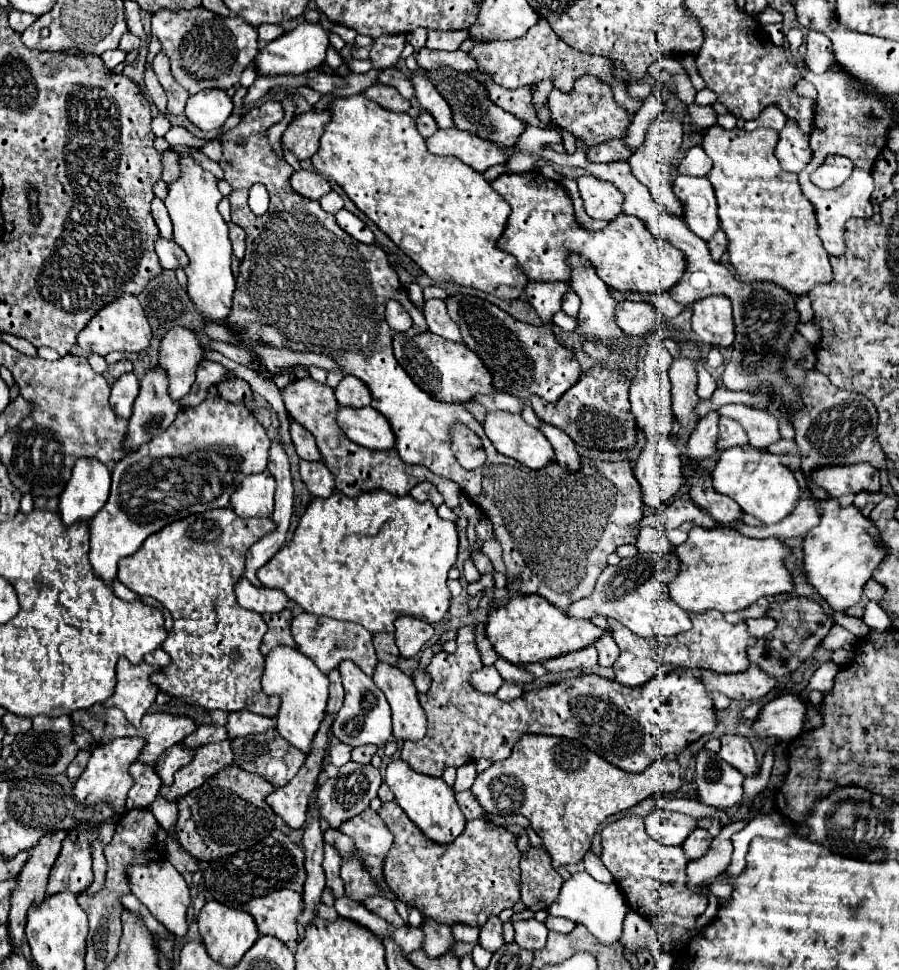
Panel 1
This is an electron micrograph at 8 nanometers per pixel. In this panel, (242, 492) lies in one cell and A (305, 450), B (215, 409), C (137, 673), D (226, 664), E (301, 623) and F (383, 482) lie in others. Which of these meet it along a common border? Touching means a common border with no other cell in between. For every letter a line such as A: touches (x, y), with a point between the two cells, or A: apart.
A: apart
B: touches (241, 482)
C: apart
D: touches (247, 517)
E: apart
F: apart

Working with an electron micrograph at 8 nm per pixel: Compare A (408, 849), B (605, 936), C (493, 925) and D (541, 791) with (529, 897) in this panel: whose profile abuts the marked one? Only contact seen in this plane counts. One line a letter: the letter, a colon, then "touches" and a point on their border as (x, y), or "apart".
A: touches (520, 869)
B: touches (557, 895)
C: apart
D: touches (550, 857)

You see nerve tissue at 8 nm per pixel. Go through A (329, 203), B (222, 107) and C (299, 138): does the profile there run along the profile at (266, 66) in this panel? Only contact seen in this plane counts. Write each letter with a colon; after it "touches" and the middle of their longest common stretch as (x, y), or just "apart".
A: apart
B: apart
C: apart

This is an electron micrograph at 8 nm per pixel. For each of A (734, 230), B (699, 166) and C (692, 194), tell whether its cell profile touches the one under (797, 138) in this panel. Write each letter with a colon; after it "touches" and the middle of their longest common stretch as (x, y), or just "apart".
A: touches (778, 160)
B: apart
C: apart

